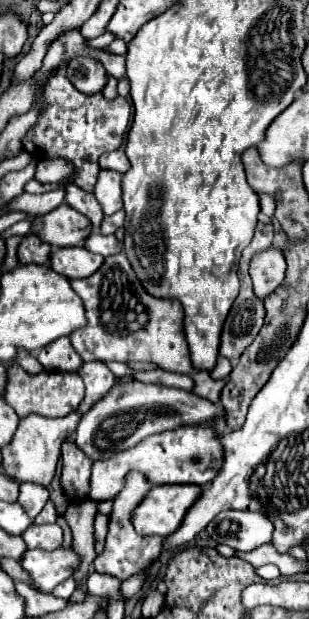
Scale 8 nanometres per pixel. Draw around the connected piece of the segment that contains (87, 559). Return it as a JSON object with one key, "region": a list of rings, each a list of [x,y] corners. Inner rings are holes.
{"region":[[[91,499],[85,501],[71,501],[67,511],[65,511],[65,519],[73,531],[73,543],[75,549],[83,555],[81,557],[81,567],[75,573],[75,581],[77,581],[77,589],[71,595],[69,601],[83,601],[85,591],[79,587],[79,583],[83,581],[83,577],[87,575],[87,569],[91,565],[91,561],[97,557],[95,553],[95,537],[93,537],[93,519],[97,513],[97,503]]]}

